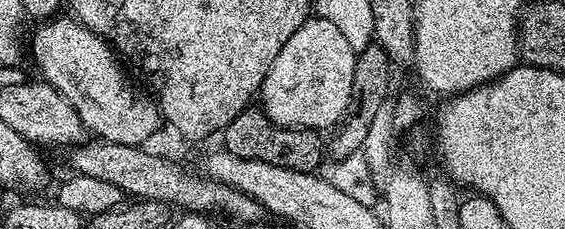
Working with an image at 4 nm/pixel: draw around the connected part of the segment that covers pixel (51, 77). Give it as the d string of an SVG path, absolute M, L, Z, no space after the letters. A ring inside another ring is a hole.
M61 16L38 24L41 26L33 33L33 61L41 72L38 74L70 101L94 138L142 146L144 140L163 125L156 100L144 88L141 90L133 86L132 79L125 74L126 66L109 42L72 16Z

